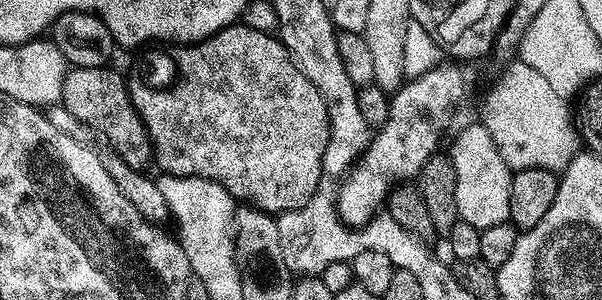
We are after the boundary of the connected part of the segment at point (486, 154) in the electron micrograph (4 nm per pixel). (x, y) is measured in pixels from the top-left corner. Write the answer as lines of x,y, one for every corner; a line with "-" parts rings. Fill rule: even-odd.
474,121
460,129
452,145
449,158
456,173
456,209
458,218
475,228
490,228
509,218
512,168
506,165
498,147
491,139
485,125

